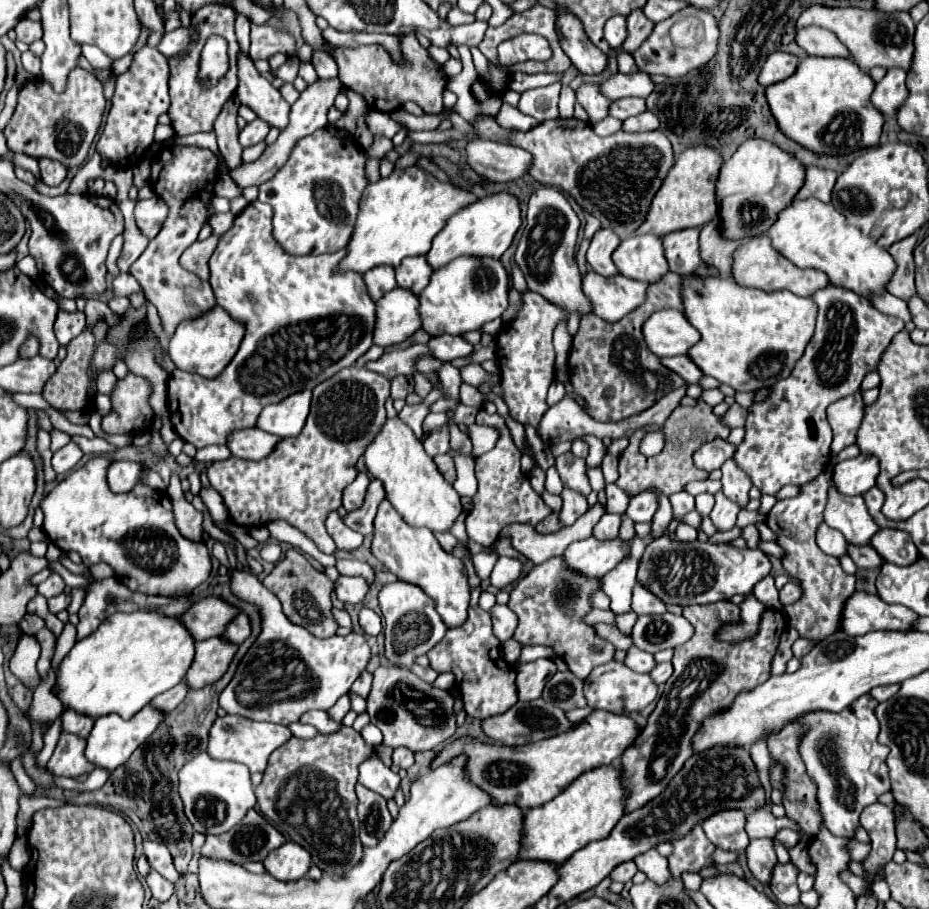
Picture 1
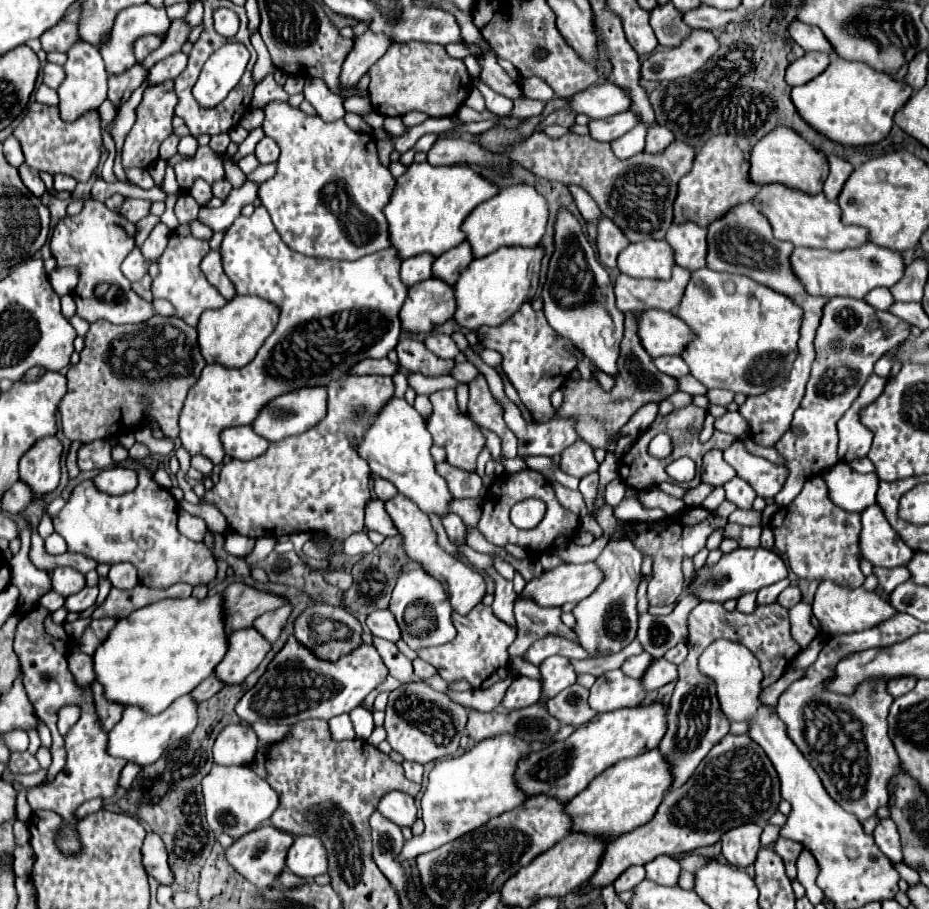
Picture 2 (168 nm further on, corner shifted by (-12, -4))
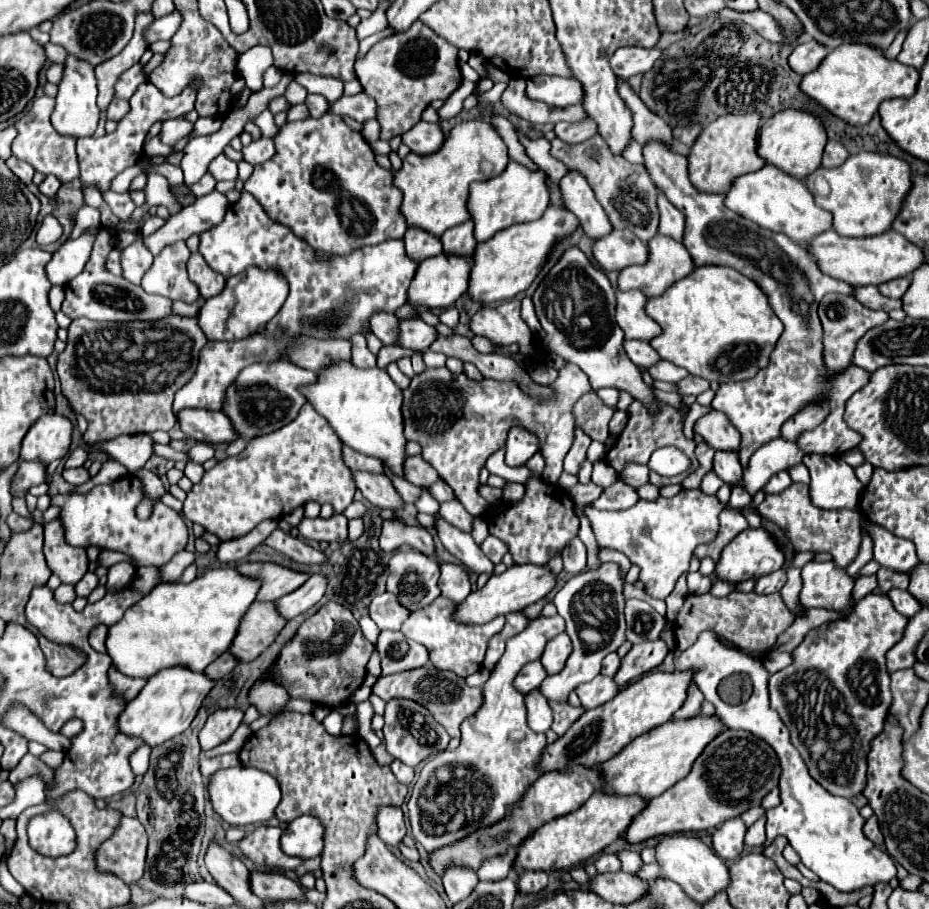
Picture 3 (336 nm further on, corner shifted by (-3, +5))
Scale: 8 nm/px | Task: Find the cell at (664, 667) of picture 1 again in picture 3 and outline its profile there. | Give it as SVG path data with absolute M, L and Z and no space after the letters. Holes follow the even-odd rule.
M657 638L653 642L635 644L629 650L629 654L623 658L621 670L615 674L615 680L619 682L619 686L625 686L631 680L641 678L649 670L657 668L665 660L667 652L669 652L669 648L667 648L667 644L665 644L663 638Z

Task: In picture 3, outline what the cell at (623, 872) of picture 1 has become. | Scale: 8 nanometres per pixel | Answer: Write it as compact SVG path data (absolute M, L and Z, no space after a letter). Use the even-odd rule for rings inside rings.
M603 854L603 856L595 862L595 868L599 870L599 874L619 872L619 870L621 870L621 860L619 860L615 854Z

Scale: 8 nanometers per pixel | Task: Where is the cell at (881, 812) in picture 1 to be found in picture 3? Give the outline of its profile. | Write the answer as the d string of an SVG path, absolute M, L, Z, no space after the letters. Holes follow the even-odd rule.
M871 816L871 818L865 822L863 832L865 832L865 836L867 836L871 842L875 842L877 846L881 846L881 844L883 844L883 834L881 834L881 830L879 830L877 816Z

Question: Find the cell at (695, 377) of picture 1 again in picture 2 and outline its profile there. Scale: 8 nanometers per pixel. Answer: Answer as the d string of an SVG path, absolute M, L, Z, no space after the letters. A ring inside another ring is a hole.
M664 355L664 357L654 359L654 365L658 367L658 371L662 371L662 373L666 373L666 375L674 377L674 379L680 379L680 377L684 377L684 375L688 375L688 373L690 373L682 357Z

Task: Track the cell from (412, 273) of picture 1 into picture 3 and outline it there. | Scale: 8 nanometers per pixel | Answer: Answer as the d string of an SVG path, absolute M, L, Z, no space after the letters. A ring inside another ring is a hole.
M463 222L461 226L453 226L449 228L443 236L441 236L441 244L443 244L443 254L449 256L469 256L475 250L475 238L473 238L473 222Z

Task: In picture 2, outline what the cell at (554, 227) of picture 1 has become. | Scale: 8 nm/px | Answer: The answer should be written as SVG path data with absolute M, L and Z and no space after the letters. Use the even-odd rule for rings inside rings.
M564 209L558 213L554 243L556 251L550 259L548 277L542 289L546 321L558 335L570 339L572 345L590 359L590 363L594 363L606 375L616 377L616 361L624 335L624 313L616 307L608 271L596 261L582 223Z

